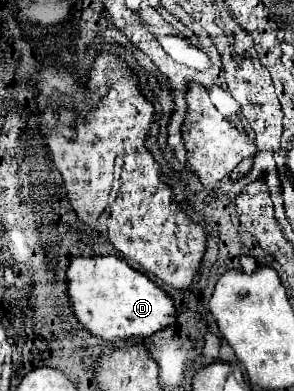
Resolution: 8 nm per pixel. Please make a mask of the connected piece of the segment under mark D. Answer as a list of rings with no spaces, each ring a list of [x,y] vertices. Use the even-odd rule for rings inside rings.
[[[96,256],[96,258],[74,258],[68,266],[68,294],[72,298],[72,308],[76,318],[94,336],[104,340],[130,340],[130,338],[150,338],[152,334],[176,324],[178,312],[172,298],[158,288],[146,274],[134,270],[126,260],[118,256]]]

